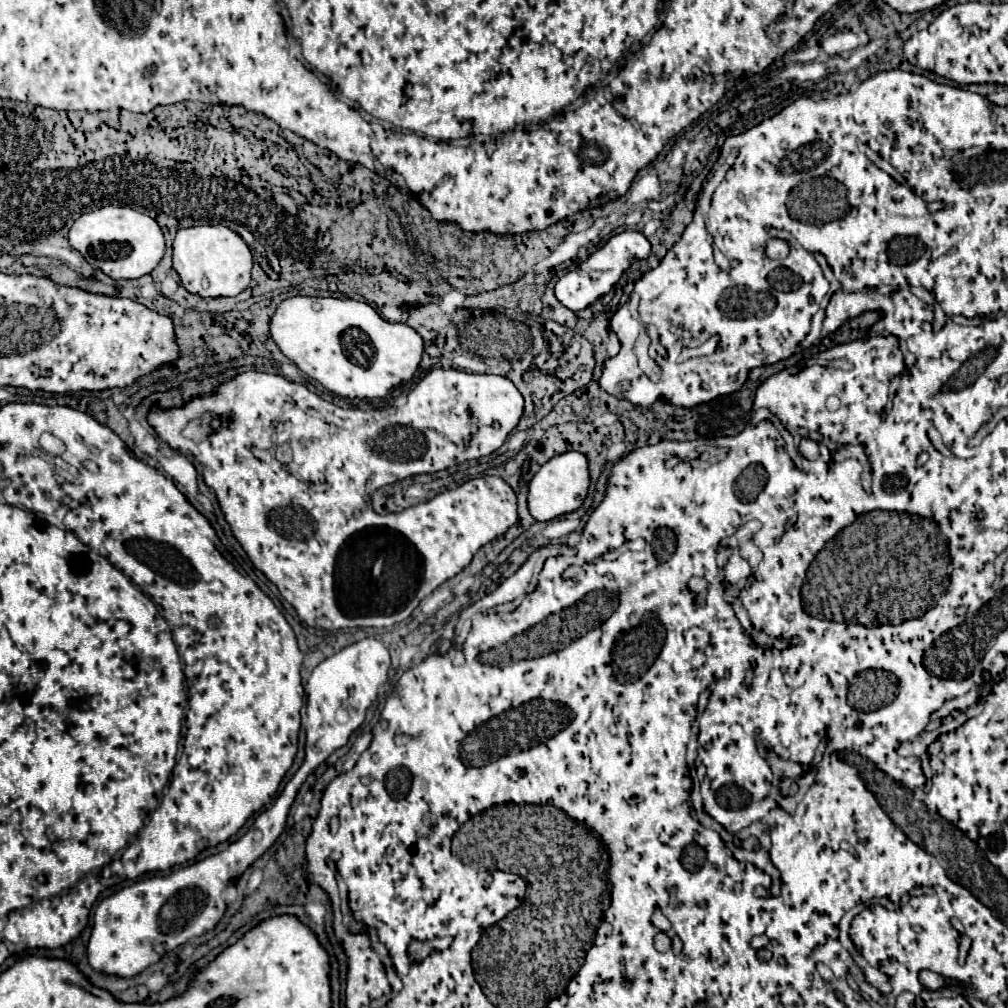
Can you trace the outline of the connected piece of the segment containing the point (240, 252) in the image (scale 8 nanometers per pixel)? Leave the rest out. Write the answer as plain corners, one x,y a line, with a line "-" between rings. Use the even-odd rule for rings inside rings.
198,225
180,229
174,239
174,269
182,285
200,297
236,297
250,283
252,253
244,239
222,225
-
204,279
208,287
204,287

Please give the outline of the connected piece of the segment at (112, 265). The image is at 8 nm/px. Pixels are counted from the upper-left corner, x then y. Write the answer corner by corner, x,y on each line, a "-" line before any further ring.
102,207
78,217
70,229
70,245
84,255
84,259
104,271
112,279
138,279
148,275
162,259
166,245
160,225
146,213
130,207

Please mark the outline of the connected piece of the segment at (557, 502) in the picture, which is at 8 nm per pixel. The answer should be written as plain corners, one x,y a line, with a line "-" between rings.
568,451
558,457
552,457
548,463
540,467
540,471
530,481
528,493
528,507
536,521
550,521
564,513
576,511
582,507
590,487
590,473
588,473
588,459
580,451

